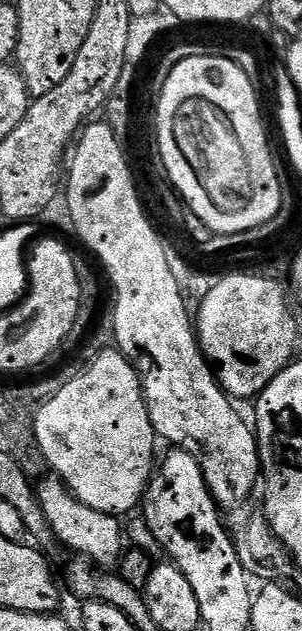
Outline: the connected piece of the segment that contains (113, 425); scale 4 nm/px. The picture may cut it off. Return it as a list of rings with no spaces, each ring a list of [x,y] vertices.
[[[110,347],[92,358],[89,369],[78,377],[66,380],[61,390],[42,401],[33,419],[31,437],[37,440],[41,457],[50,465],[57,480],[64,481],[75,499],[100,513],[122,515],[142,504],[145,490],[150,484],[149,468],[154,468],[153,441],[155,434],[145,396],[141,390],[138,369],[116,348]]]

